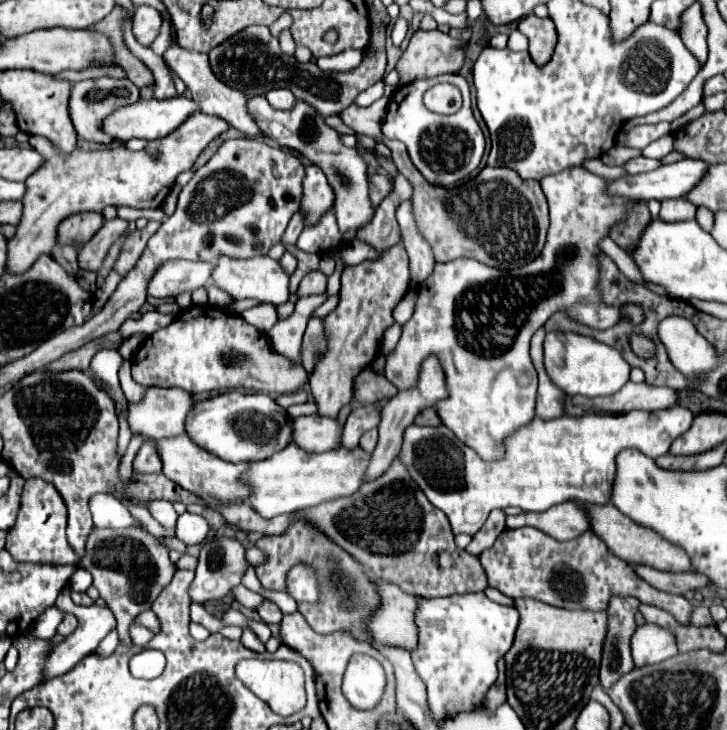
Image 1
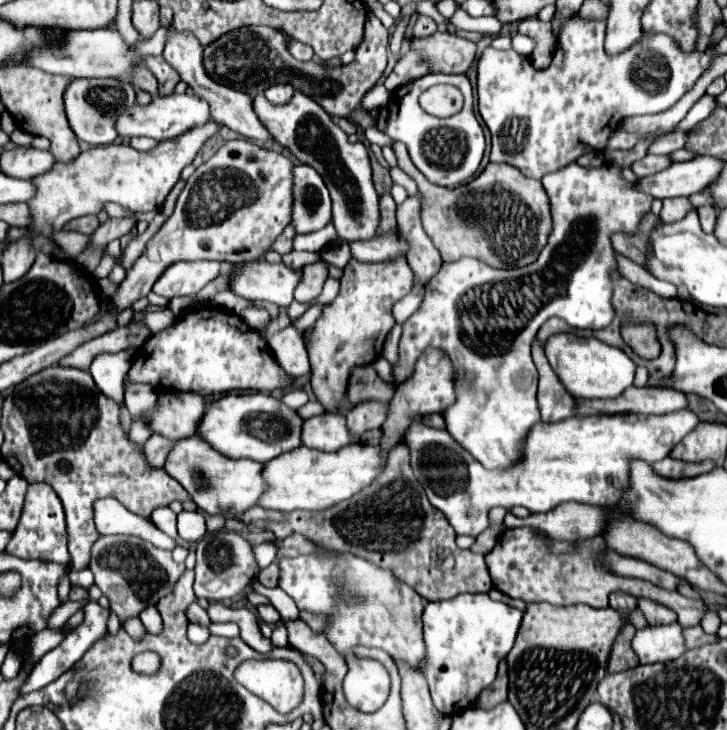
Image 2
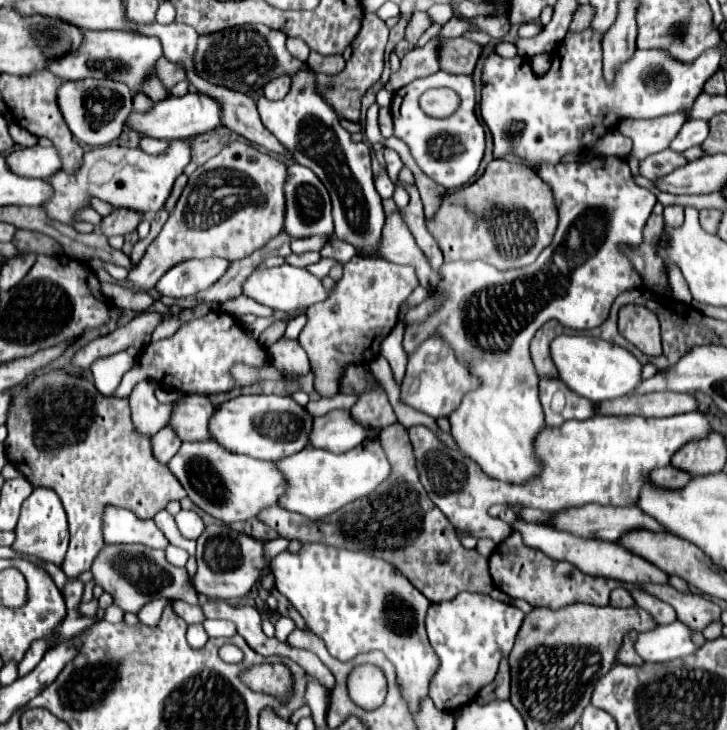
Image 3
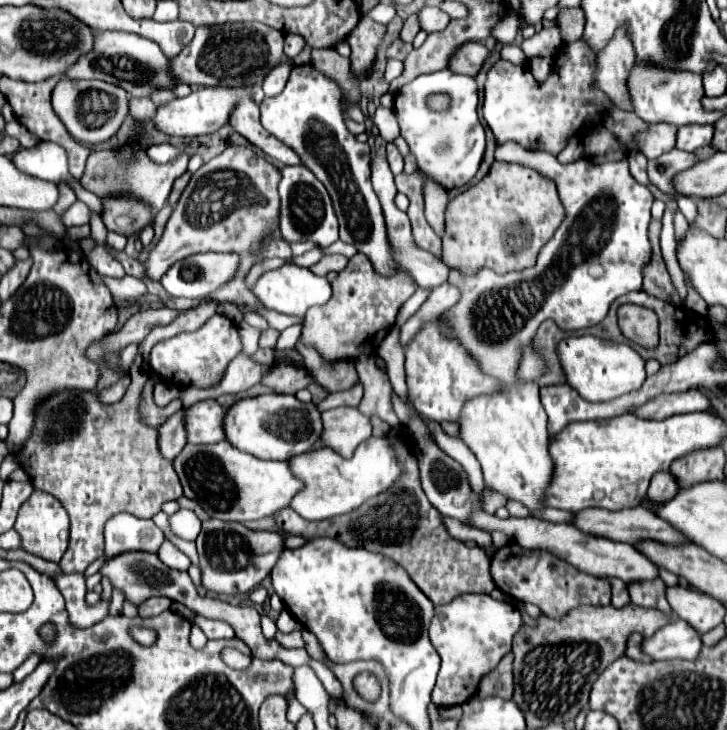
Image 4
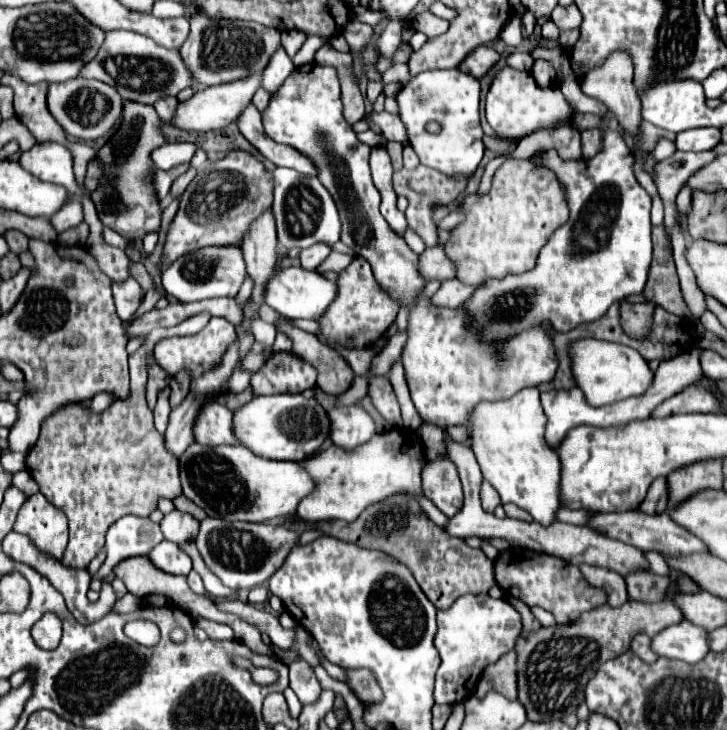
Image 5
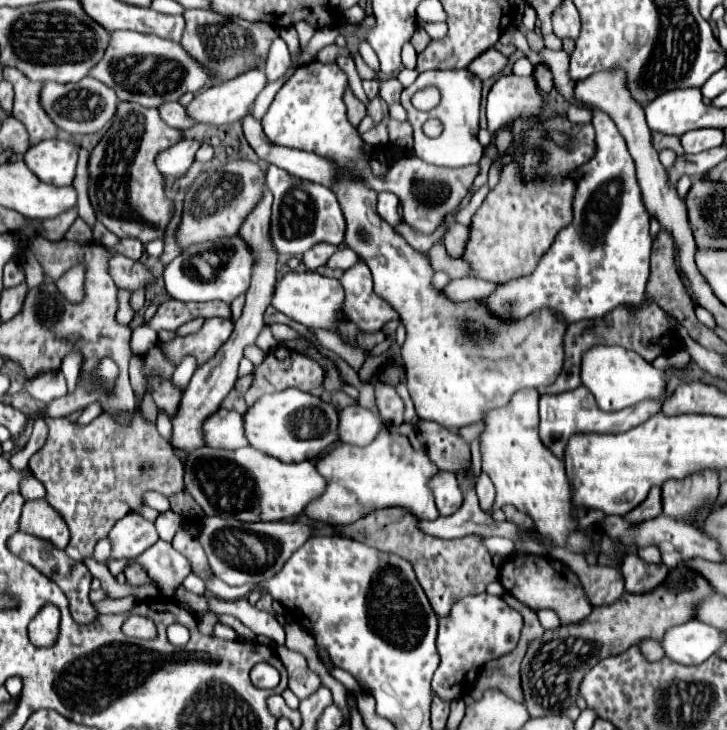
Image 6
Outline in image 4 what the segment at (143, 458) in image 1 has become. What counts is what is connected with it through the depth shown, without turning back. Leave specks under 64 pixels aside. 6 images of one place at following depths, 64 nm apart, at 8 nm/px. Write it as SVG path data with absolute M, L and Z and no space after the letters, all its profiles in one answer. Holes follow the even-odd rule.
M184 410L172 414L158 430L160 434L160 452L164 458L174 460L182 448L188 444L188 434L184 428Z

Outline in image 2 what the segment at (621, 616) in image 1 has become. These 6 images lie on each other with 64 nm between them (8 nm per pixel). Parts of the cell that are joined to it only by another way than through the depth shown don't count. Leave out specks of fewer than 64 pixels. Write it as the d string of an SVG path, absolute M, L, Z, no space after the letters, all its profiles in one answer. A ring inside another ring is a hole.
M612 592L610 594L610 606L618 612L630 612L636 608L636 598L626 592ZM628 624L620 630L620 638L616 638L616 644L612 646L612 656L608 660L608 672L620 672L638 666L638 656L634 654L630 642L634 638L636 630Z

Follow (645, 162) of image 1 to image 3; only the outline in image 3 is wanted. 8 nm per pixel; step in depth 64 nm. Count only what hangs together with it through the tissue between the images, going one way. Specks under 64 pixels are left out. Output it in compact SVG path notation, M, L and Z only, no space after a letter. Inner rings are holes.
M664 150L664 152L658 152L654 156L644 158L640 162L640 174L646 176L648 180L660 180L684 164L688 164L688 160L680 152Z

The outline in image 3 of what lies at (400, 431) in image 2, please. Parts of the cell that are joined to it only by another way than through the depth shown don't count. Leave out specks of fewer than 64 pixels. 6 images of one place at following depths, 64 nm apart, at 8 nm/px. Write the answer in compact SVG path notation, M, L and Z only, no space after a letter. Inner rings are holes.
M432 336L408 356L408 368L402 382L402 400L432 418L448 418L460 406L464 394L476 390L478 386L480 380L472 376L464 362L458 360L454 350L444 344L442 338Z

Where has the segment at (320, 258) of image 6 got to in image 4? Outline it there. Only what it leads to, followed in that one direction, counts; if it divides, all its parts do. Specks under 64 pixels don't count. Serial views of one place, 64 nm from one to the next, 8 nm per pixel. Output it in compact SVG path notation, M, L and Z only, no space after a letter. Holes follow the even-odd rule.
M316 246L316 248L308 250L308 252L302 254L302 256L294 256L292 262L296 262L296 264L302 266L302 268L310 268L310 266L314 266L316 262L320 262L322 256L324 256L324 250L322 250L320 246Z

